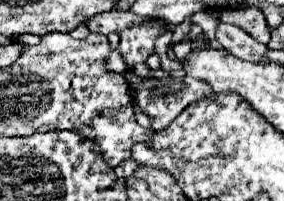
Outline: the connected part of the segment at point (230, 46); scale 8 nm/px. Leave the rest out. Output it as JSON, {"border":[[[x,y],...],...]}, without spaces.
{"border":[[[219,22],[215,38],[221,42],[221,46],[225,50],[229,50],[233,56],[247,60],[247,62],[261,62],[267,52],[265,44],[255,42],[243,28],[239,28],[235,24]]]}

